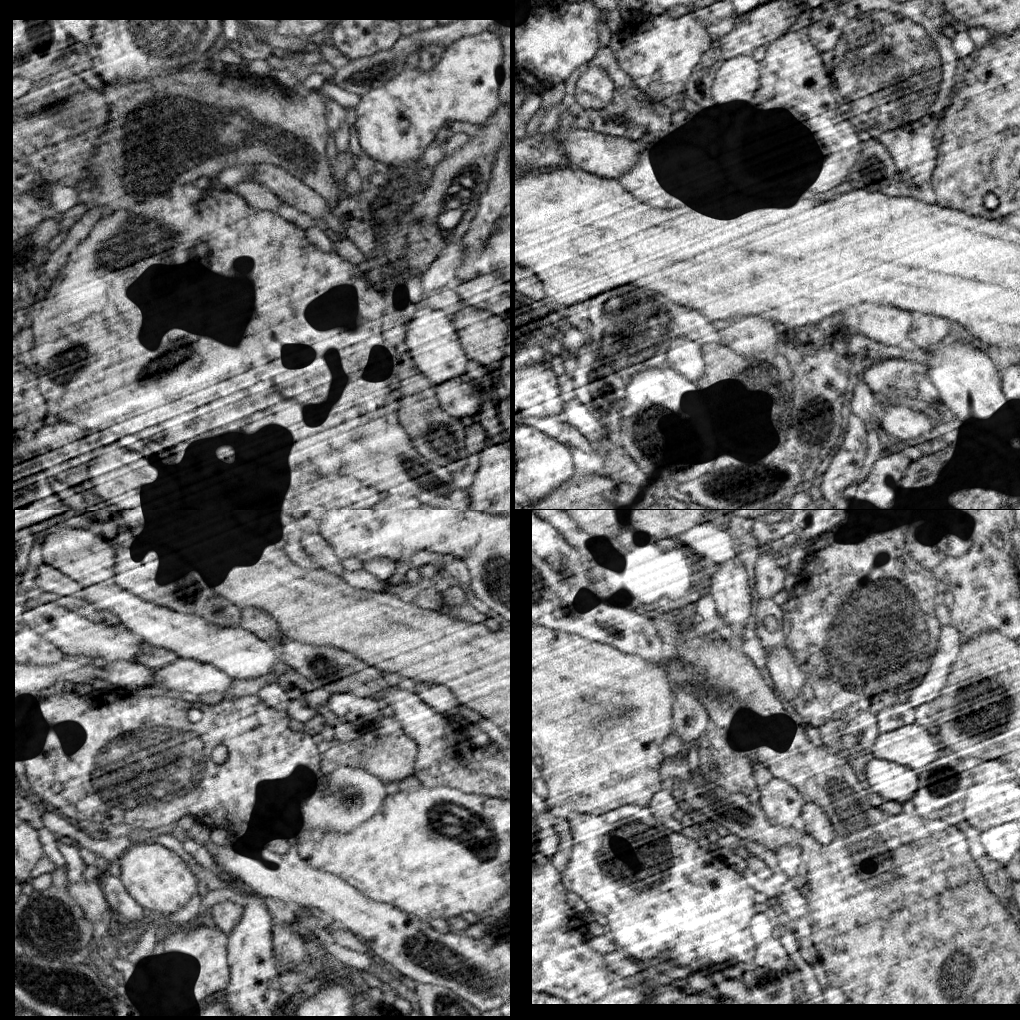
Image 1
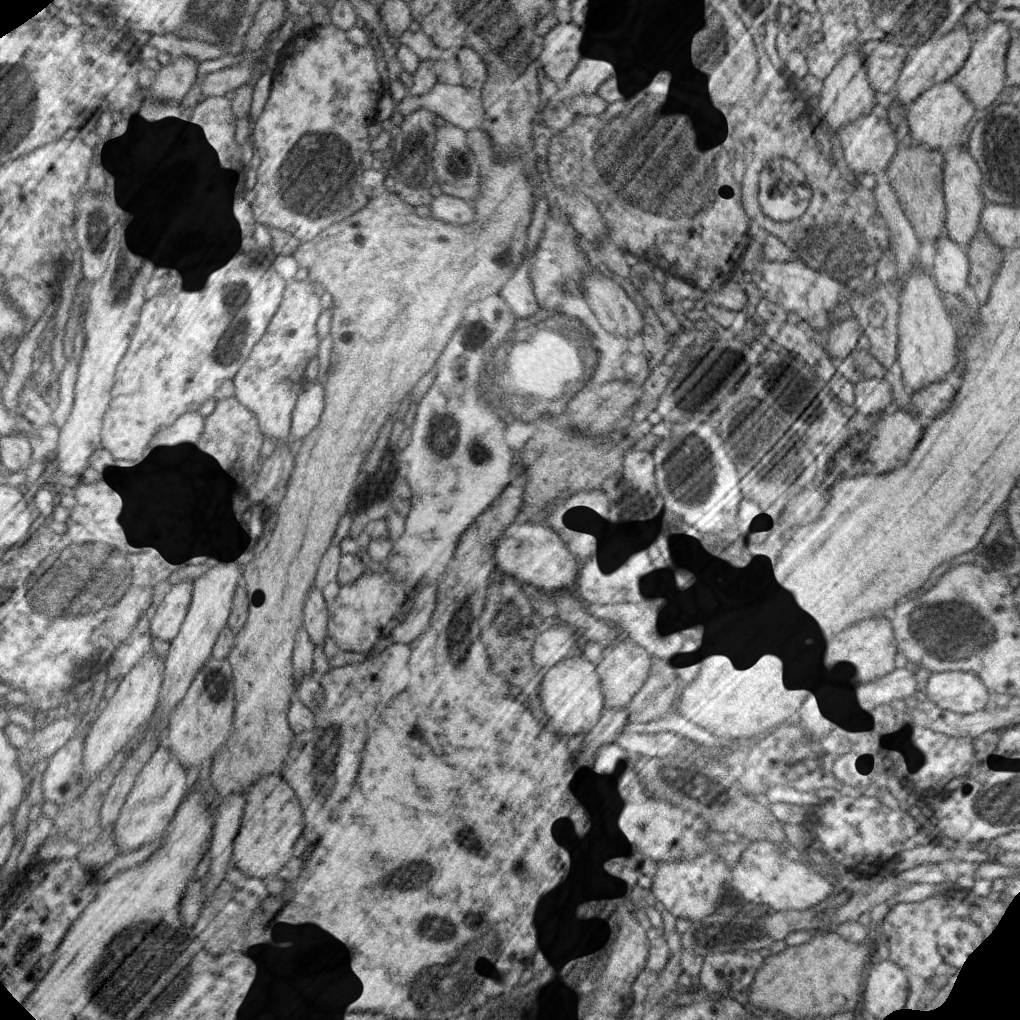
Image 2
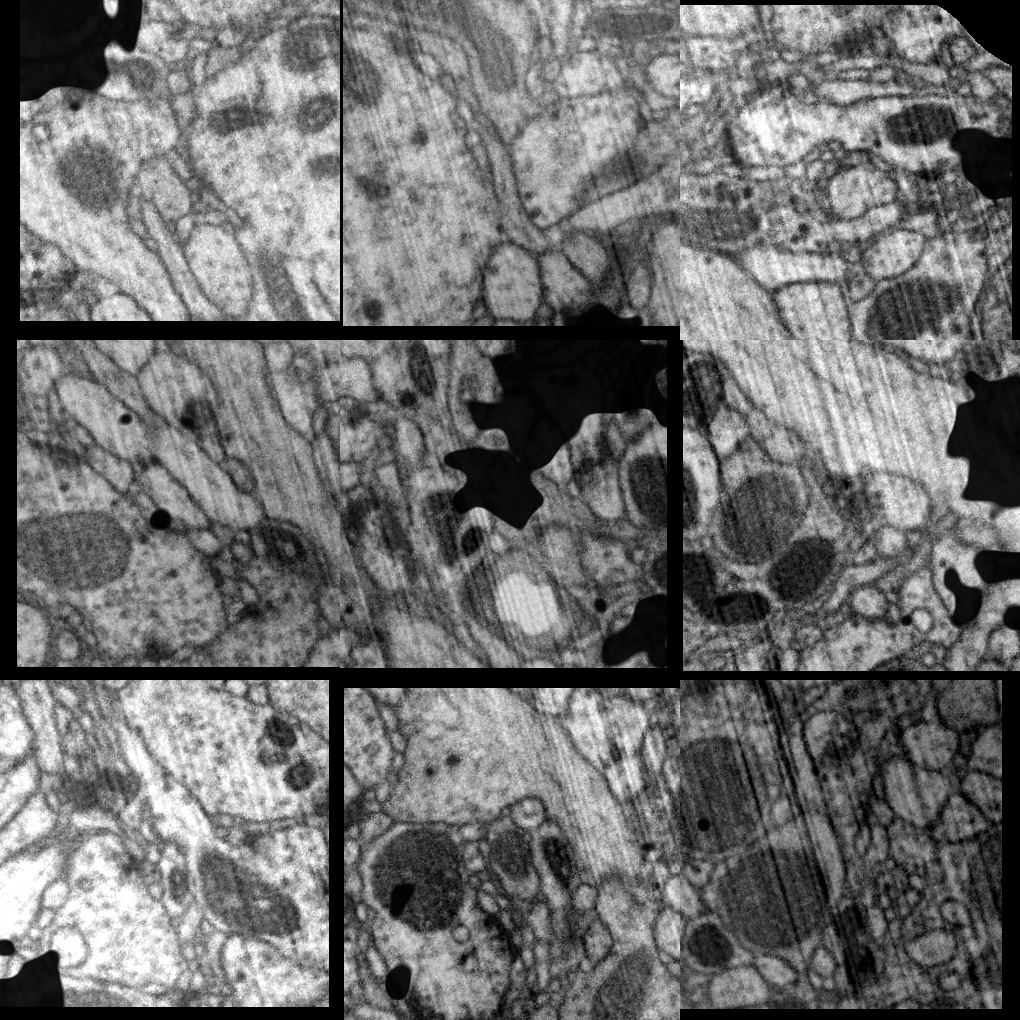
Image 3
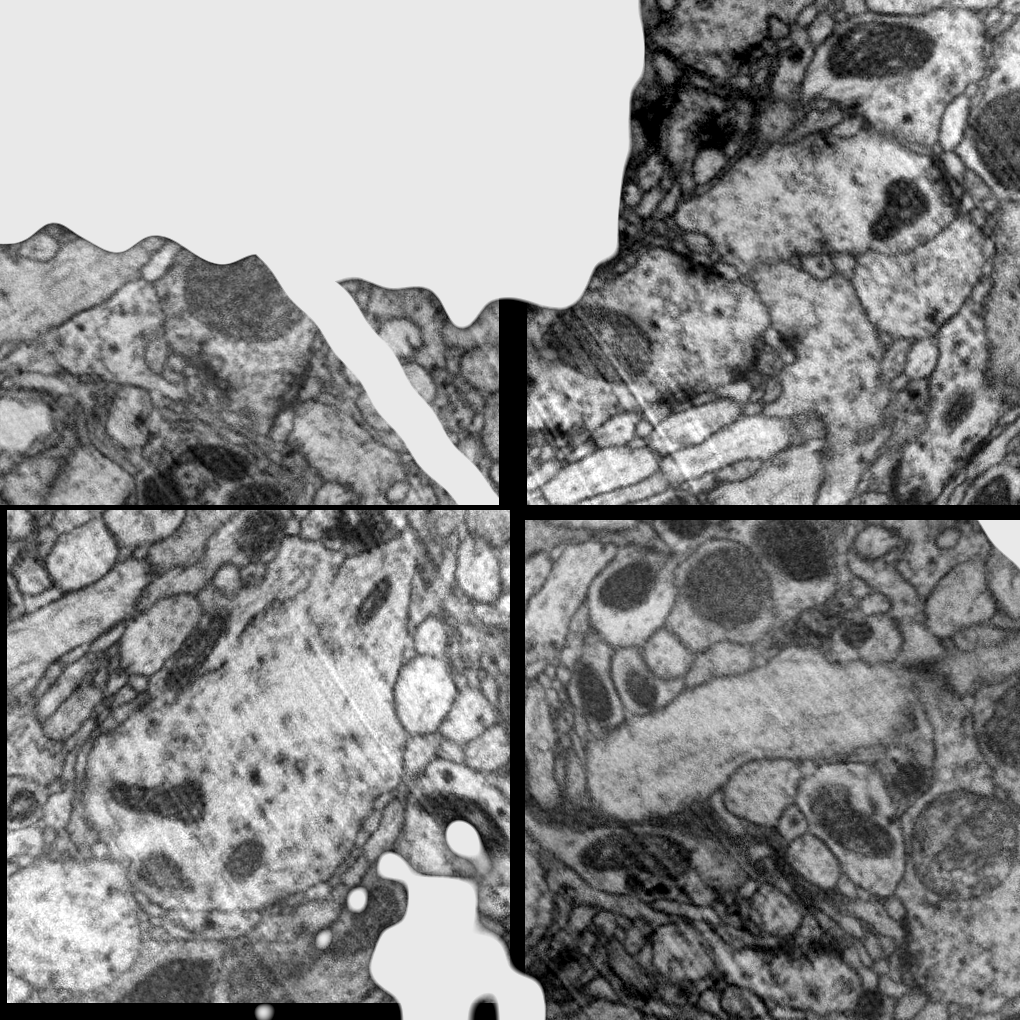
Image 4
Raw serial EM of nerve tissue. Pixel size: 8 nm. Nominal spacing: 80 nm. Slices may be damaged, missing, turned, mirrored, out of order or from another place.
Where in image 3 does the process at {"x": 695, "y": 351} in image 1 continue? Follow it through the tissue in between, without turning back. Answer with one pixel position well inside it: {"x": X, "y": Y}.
{"x": 726, "y": 430}

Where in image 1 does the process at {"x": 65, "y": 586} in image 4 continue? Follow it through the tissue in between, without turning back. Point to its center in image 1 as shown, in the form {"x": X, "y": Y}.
{"x": 83, "y": 557}

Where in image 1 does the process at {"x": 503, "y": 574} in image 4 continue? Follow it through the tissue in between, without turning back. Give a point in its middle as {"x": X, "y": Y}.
{"x": 540, "y": 464}

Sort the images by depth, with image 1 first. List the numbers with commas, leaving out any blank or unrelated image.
1, 2, 3, 4

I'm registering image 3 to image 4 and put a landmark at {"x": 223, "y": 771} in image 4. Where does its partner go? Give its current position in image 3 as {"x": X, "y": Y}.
{"x": 333, "y": 158}

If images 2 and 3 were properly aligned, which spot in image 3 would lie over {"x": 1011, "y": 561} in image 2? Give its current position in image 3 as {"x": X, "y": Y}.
{"x": 993, "y": 360}

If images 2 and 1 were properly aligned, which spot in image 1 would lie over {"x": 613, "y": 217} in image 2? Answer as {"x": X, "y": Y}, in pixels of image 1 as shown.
{"x": 796, "y": 635}

